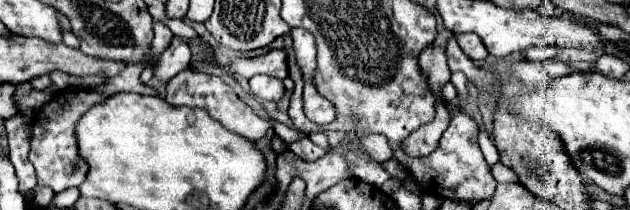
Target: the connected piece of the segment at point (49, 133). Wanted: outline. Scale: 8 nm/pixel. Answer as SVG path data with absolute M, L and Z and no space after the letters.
M65 90L43 106L39 118L33 124L31 152L29 152L29 160L35 166L39 186L49 186L55 192L63 192L67 188L79 188L83 184L87 176L87 162L79 154L75 124L91 106L103 100L107 100L107 96L95 90Z

